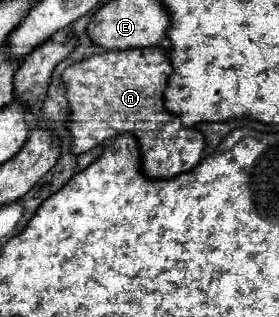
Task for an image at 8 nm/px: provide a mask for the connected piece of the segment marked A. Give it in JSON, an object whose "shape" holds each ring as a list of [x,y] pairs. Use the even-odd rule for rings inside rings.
{"shape":[[[163,46],[157,48],[129,48],[129,50],[107,50],[103,54],[93,54],[63,72],[63,82],[67,86],[67,98],[71,106],[71,136],[73,136],[73,154],[83,154],[107,138],[131,132],[137,134],[143,172],[149,178],[173,178],[177,174],[193,170],[205,152],[205,136],[181,124],[179,116],[165,108],[163,92],[167,88],[167,78],[173,72],[169,50]]]}

